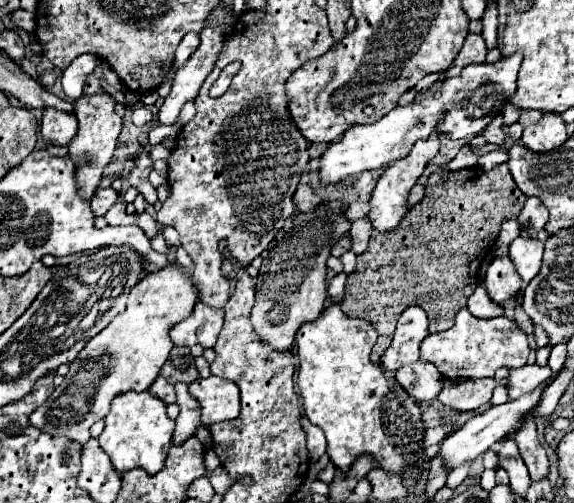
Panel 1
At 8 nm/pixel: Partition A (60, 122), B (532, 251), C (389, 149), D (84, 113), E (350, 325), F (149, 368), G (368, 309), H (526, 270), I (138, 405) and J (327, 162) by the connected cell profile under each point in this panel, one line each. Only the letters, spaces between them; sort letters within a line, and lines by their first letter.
A
B H
C J
D
E
F
G
I

